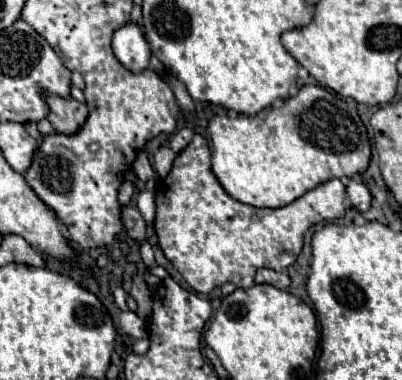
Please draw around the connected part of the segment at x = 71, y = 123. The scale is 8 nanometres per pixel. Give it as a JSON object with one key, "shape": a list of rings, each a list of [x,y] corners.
{"shape":[[[41,90],[41,96],[45,98],[45,102],[49,106],[47,120],[51,122],[55,132],[73,134],[85,122],[87,108],[85,108],[85,104],[77,102],[75,98],[63,98],[59,94],[49,94],[45,90]]]}

